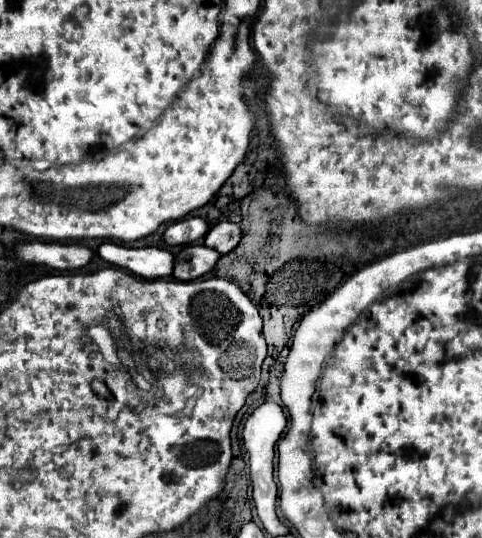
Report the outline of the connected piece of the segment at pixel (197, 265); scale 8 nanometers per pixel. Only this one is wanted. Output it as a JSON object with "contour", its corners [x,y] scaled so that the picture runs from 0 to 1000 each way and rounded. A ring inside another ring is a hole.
{"contour":[[[388,455],[359,485],[359,515],[371,522],[400,522],[434,507],[459,474],[425,455]]]}

